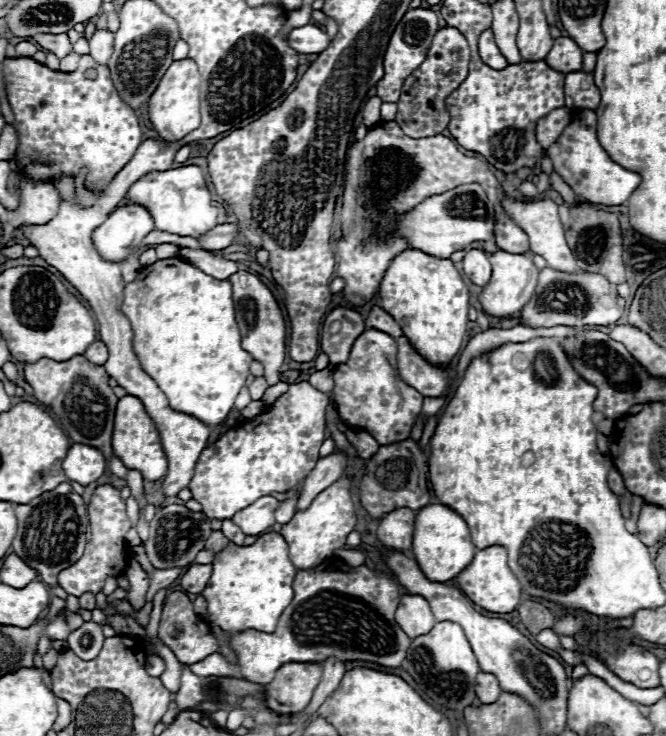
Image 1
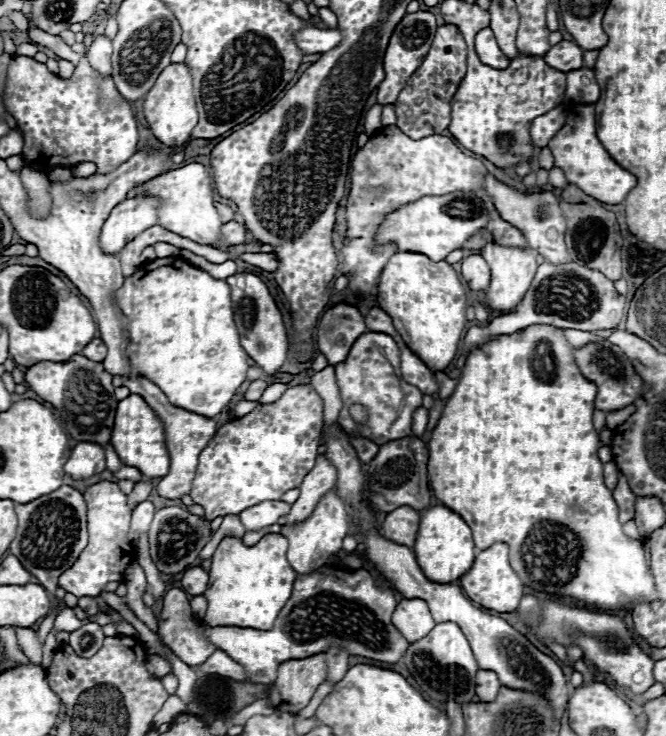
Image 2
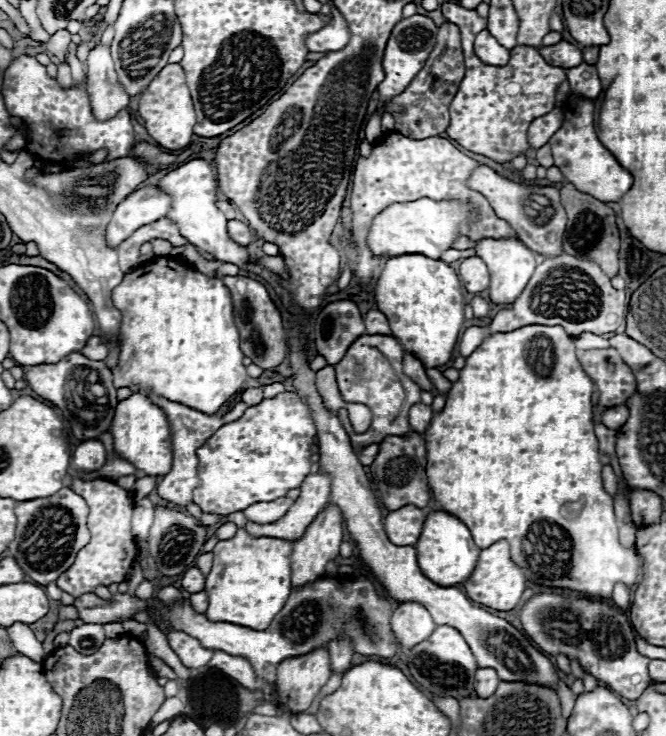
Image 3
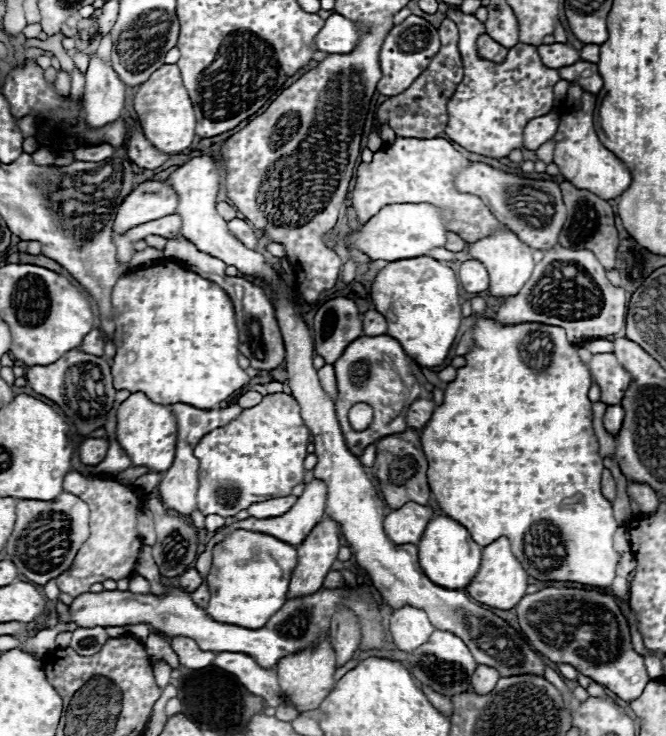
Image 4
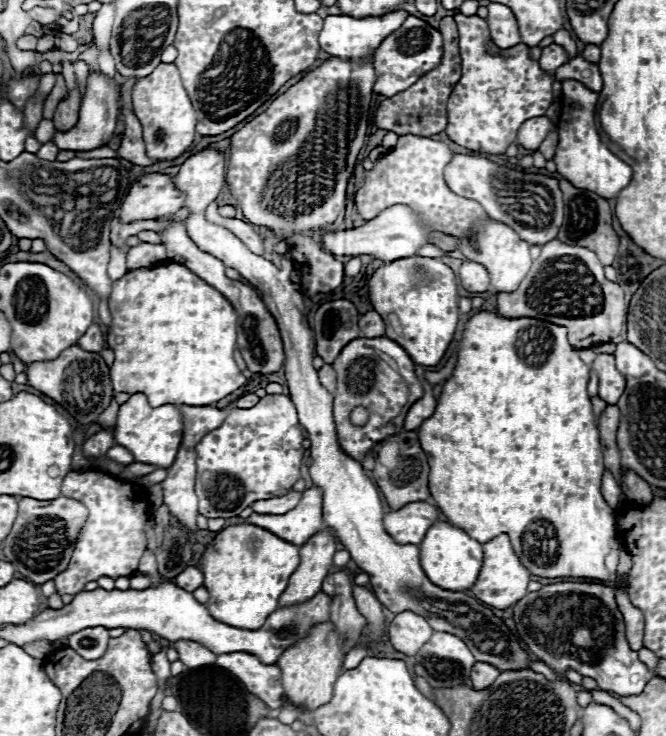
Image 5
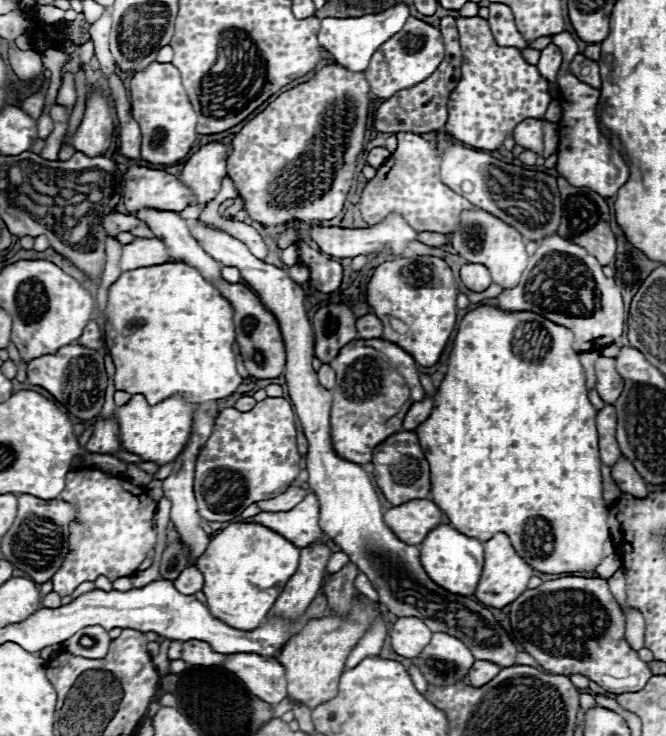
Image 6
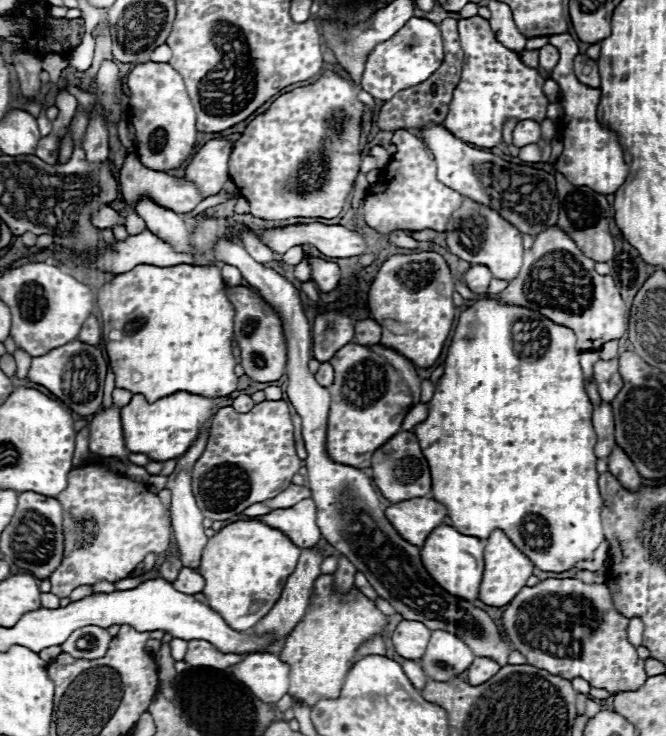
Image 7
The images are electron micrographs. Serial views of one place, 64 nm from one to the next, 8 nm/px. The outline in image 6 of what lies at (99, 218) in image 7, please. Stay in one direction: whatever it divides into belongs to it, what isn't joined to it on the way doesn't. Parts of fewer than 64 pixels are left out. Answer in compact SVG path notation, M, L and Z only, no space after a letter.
M108 212L102 218L102 226L110 236L116 236L118 232L128 232L132 230L140 220L136 216L128 216L128 214L120 214L120 212Z

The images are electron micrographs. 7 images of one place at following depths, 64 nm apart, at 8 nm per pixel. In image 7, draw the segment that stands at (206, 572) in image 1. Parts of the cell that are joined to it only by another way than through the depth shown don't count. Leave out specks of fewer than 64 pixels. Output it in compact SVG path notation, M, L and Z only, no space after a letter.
M182 568L172 586L178 592L184 592L184 594L196 594L196 592L202 592L204 590L204 578L196 570Z

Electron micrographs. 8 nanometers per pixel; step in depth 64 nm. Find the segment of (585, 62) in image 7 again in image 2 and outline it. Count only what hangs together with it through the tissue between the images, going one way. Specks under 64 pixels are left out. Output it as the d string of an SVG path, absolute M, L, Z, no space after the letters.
M592 68L570 70L566 96L576 104L594 104L600 98L600 86L596 82L594 70Z

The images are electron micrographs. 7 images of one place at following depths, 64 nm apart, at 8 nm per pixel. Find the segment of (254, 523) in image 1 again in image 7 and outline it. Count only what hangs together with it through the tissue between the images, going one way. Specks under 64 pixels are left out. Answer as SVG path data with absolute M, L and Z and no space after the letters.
M290 484L284 492L278 494L278 498L272 498L270 502L264 502L264 504L270 506L270 508L290 508L290 506L294 506L294 504L298 504L298 502L310 498L310 496L312 494L310 494L310 490L306 486Z

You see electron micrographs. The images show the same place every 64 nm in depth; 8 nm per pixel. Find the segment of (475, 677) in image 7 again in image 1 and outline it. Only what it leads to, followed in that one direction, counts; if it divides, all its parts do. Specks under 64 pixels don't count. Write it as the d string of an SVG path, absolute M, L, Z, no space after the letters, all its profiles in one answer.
M480 672L478 678L476 678L476 696L480 698L482 704L490 704L498 698L500 694L500 686L498 686L498 680L494 674L488 674L488 672Z

